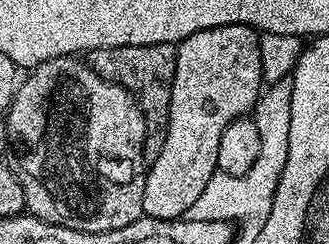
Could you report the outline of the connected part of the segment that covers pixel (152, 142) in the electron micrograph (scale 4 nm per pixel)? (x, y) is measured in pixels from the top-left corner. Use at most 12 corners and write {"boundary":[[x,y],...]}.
{"boundary":[[173,45],[92,49],[90,68],[146,114],[148,163],[168,135]]}

